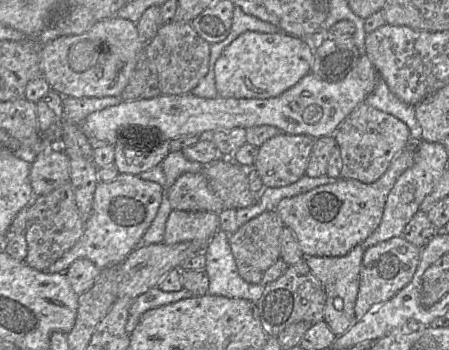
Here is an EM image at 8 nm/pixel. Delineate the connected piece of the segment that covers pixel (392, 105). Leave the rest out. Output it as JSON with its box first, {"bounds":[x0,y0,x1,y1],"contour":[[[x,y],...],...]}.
{"bounds":[365,78,423,142],"contour":[[[378,78],[374,90],[368,95],[365,103],[404,122],[410,131],[411,142],[423,141],[422,130],[416,119],[414,106],[398,99],[389,90],[383,79]]]}

